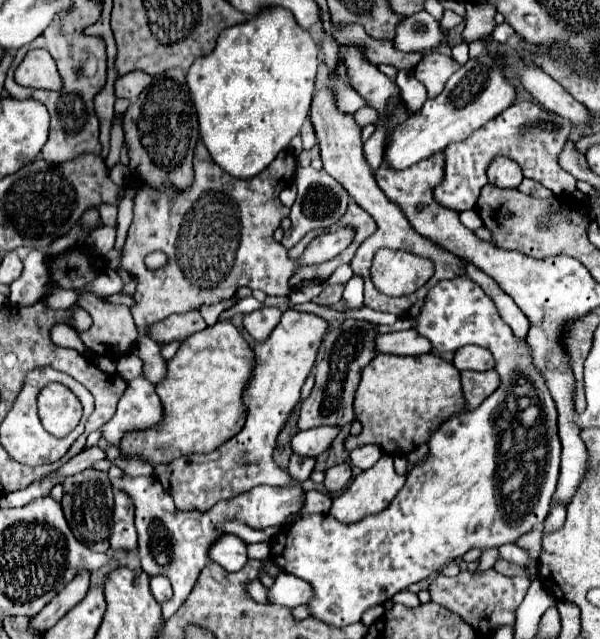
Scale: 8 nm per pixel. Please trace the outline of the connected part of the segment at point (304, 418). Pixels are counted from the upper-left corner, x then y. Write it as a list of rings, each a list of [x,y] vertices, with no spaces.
[[[345,319],[335,331],[325,337],[323,359],[315,365],[315,387],[311,395],[303,401],[297,429],[313,429],[321,425],[347,425],[355,419],[353,415],[353,395],[361,379],[361,371],[375,357],[373,349],[373,323]]]

